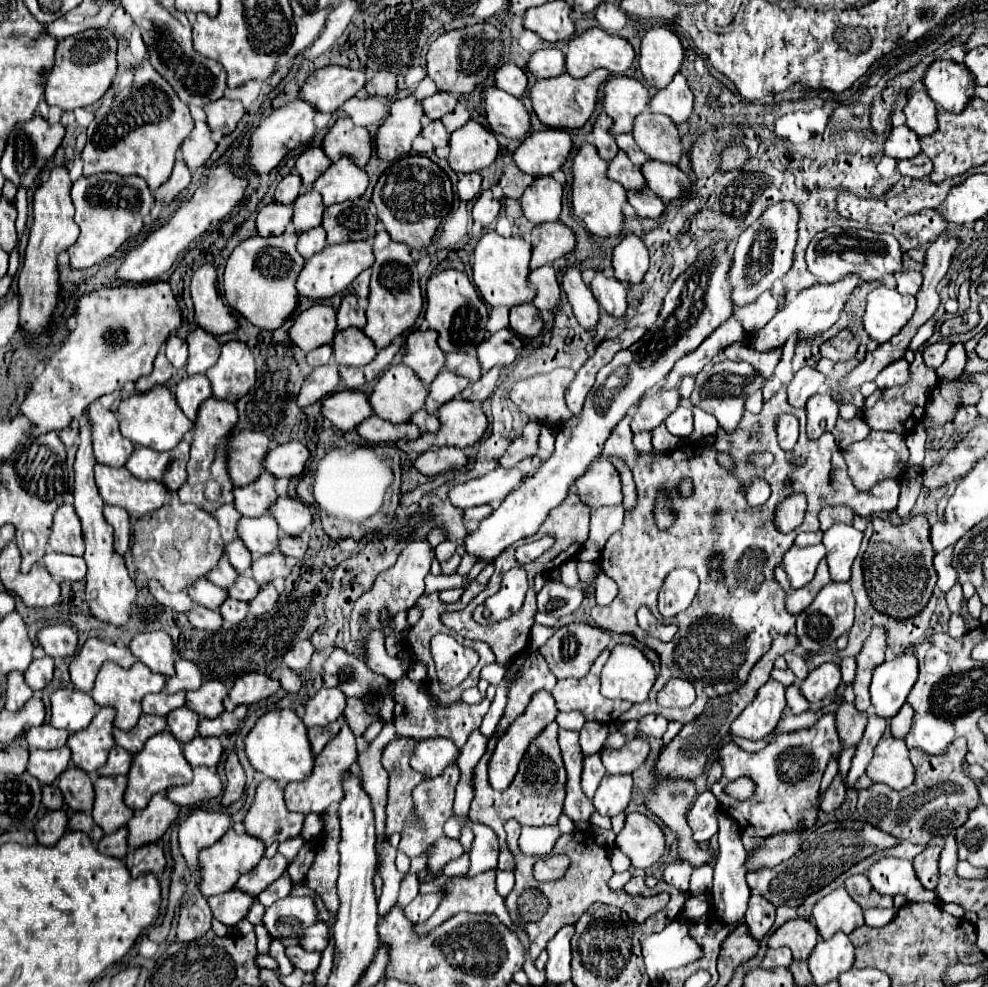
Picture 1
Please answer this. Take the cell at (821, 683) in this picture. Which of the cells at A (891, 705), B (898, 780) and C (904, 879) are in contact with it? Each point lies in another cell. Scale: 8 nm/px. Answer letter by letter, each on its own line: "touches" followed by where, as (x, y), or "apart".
A: apart
B: apart
C: apart

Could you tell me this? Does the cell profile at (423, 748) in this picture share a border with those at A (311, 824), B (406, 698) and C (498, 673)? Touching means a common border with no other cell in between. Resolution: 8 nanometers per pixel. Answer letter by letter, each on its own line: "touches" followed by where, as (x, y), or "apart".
A: apart
B: touches (441, 736)
C: apart

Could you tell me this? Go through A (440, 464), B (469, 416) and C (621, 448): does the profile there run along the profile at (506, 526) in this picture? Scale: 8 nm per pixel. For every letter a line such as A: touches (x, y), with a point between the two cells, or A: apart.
A: apart
B: apart
C: touches (611, 432)

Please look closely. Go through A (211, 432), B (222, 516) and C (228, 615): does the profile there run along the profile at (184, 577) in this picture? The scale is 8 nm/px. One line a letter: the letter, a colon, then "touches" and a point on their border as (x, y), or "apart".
A: touches (192, 504)
B: touches (219, 528)
C: apart

